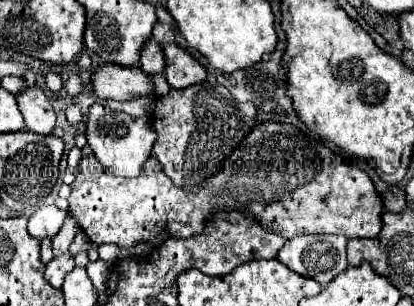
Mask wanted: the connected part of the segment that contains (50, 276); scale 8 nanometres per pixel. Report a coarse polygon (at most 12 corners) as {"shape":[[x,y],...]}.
{"shape":[[62,254],[46,264],[46,280],[62,288],[74,268],[74,256]]}

